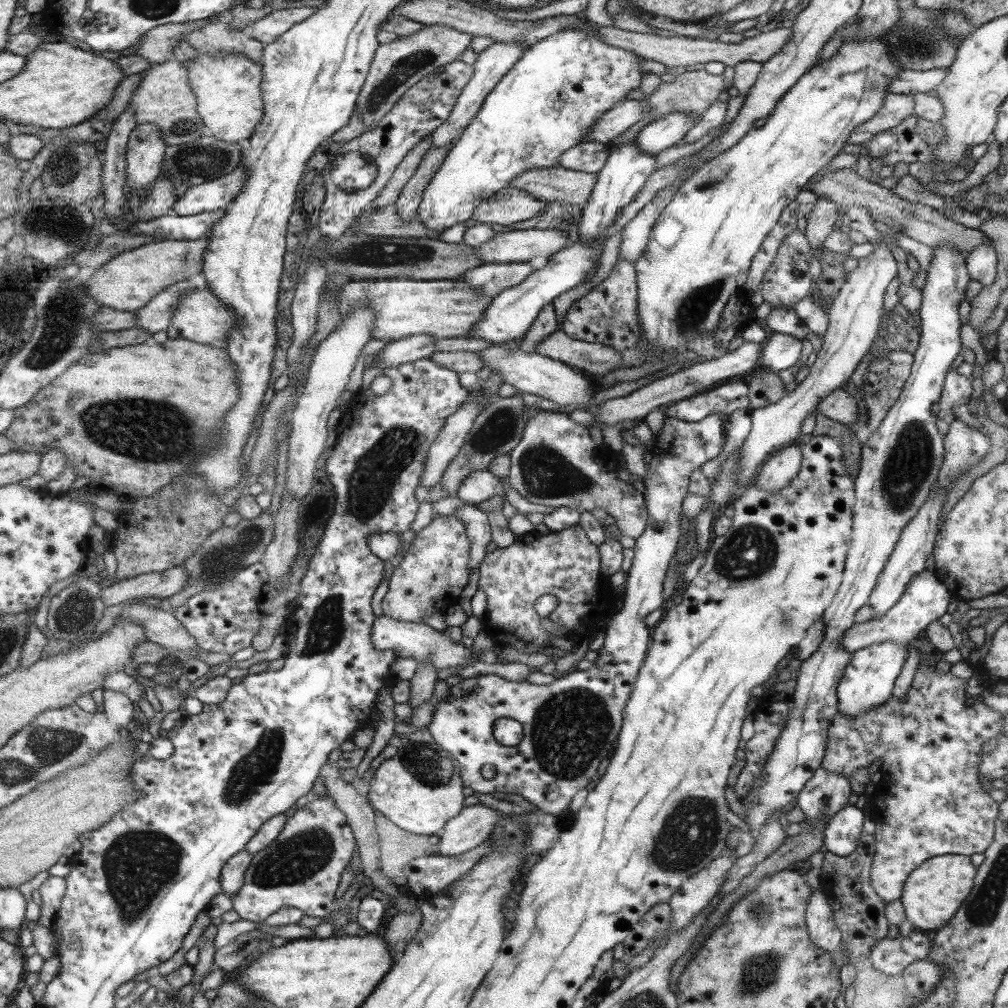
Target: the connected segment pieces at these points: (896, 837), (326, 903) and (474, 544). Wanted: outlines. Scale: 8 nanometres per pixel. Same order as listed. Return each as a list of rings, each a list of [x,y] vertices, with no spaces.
[[[935,649],[919,655],[920,665],[906,698],[897,700],[892,696],[885,704],[855,718],[845,718],[838,712],[830,720],[825,757],[821,764],[826,772],[846,777],[858,768],[869,767],[876,760],[881,764],[884,779],[876,788],[871,813],[878,826],[875,829],[870,885],[886,904],[901,898],[906,879],[926,860],[942,855],[972,856],[988,850],[1000,815],[1000,802],[995,801],[994,792],[986,788],[986,780],[982,780],[978,766],[984,756],[982,745],[1001,736],[1000,732],[1005,728],[1004,715],[988,708],[986,700],[970,704],[970,696],[966,696],[966,688],[970,688],[970,684],[966,684],[966,680],[957,678],[950,671],[938,674],[936,663],[940,654]]]
[[[332,796],[312,797],[294,816],[287,818],[276,840],[253,856],[244,885],[231,897],[233,909],[241,919],[258,924],[284,907],[298,908],[314,918],[328,917],[335,910],[334,896],[341,872],[357,850],[352,826]]]
[[[466,503],[457,508],[454,515],[464,524],[470,540],[470,574],[480,566],[492,542],[491,526],[487,513],[476,504]]]

